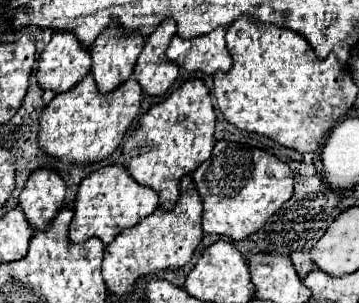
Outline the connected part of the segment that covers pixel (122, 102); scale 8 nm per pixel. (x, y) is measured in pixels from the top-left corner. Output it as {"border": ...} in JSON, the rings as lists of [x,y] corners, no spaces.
{"border":[[[85,75],[73,89],[59,93],[43,109],[39,119],[39,145],[45,153],[63,159],[65,163],[93,163],[109,157],[121,143],[127,127],[139,115],[143,89],[131,75],[125,83],[109,93],[101,93],[93,75]]]}

